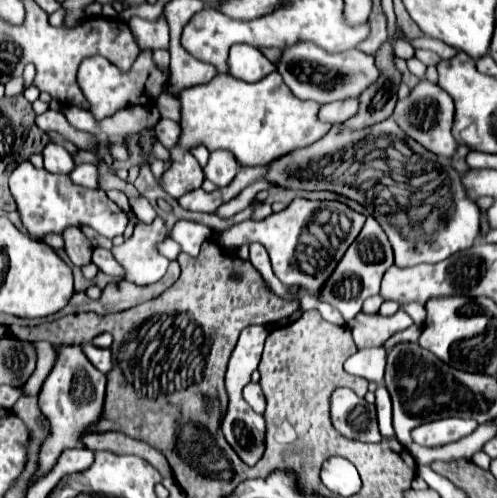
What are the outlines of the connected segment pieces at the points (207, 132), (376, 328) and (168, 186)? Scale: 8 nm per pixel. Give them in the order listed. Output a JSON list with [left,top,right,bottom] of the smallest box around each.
[[180,72,332,166],[348,310,412,348],[162,152,204,200]]

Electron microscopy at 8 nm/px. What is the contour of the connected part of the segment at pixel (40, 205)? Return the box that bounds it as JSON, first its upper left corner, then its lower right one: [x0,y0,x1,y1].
[10,162,128,240]

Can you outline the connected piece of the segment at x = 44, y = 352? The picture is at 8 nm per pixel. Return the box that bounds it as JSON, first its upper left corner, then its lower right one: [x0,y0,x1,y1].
[24,342,56,394]

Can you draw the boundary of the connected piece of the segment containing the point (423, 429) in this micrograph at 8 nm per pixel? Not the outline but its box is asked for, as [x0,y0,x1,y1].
[412,418,478,446]

